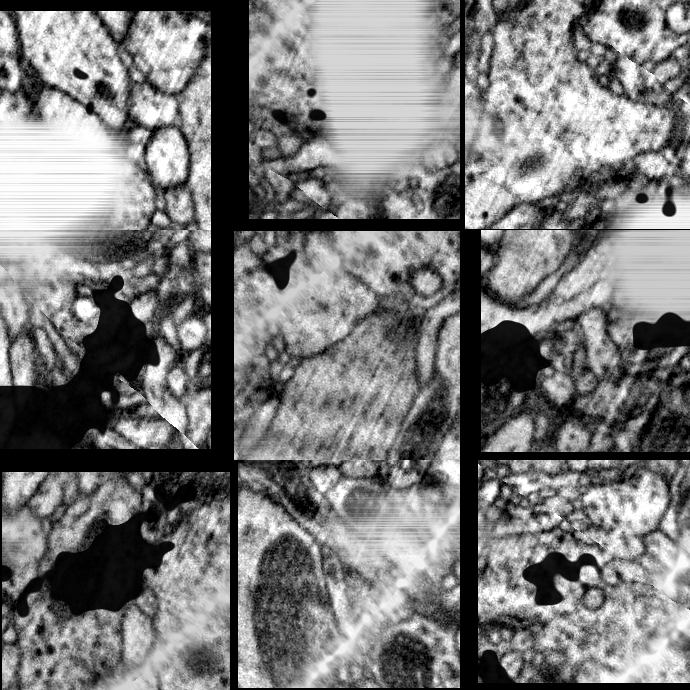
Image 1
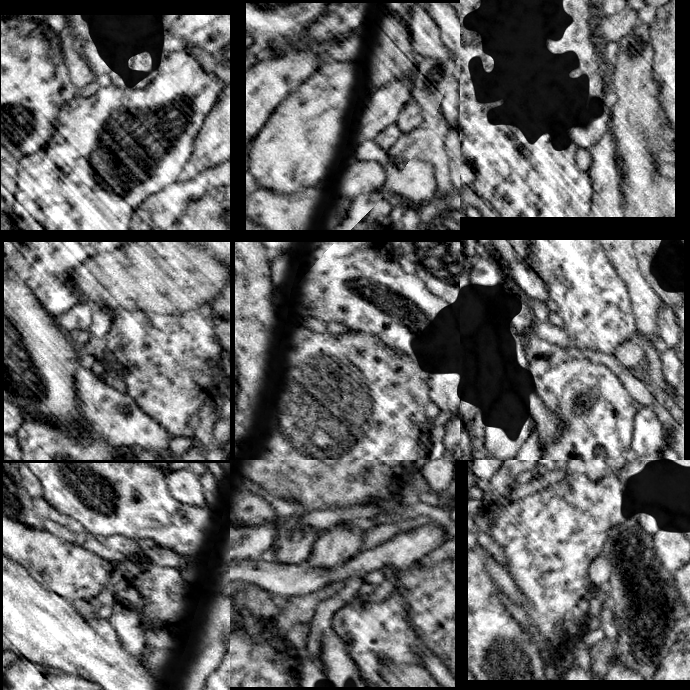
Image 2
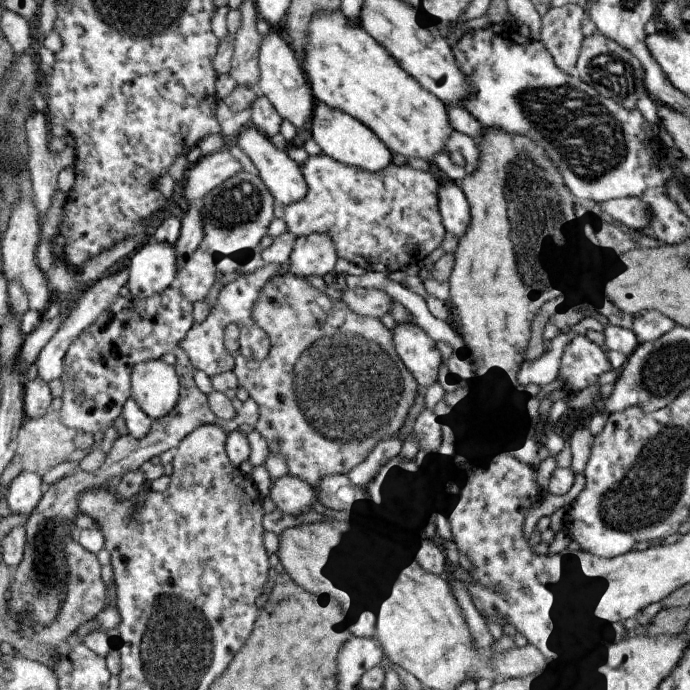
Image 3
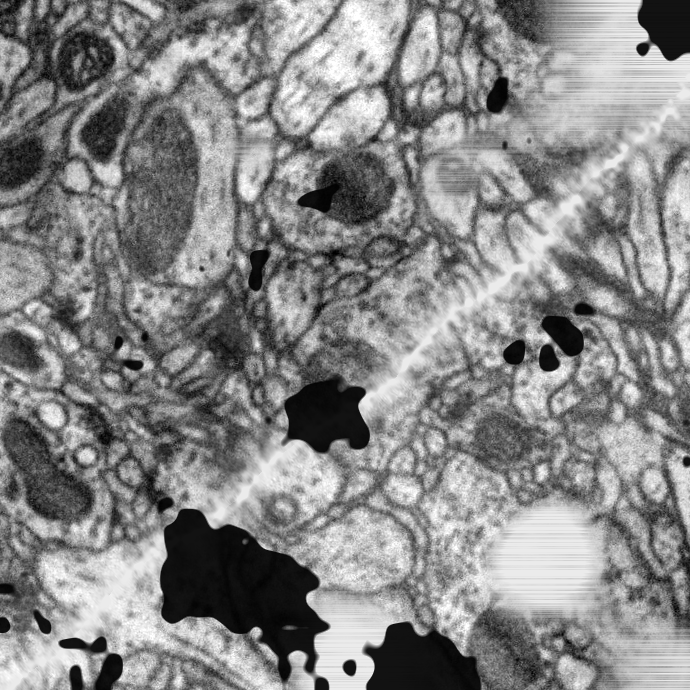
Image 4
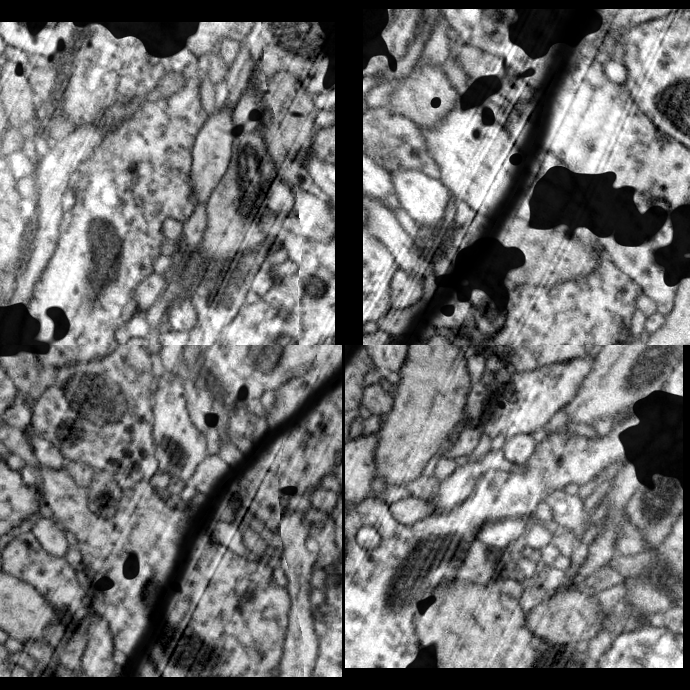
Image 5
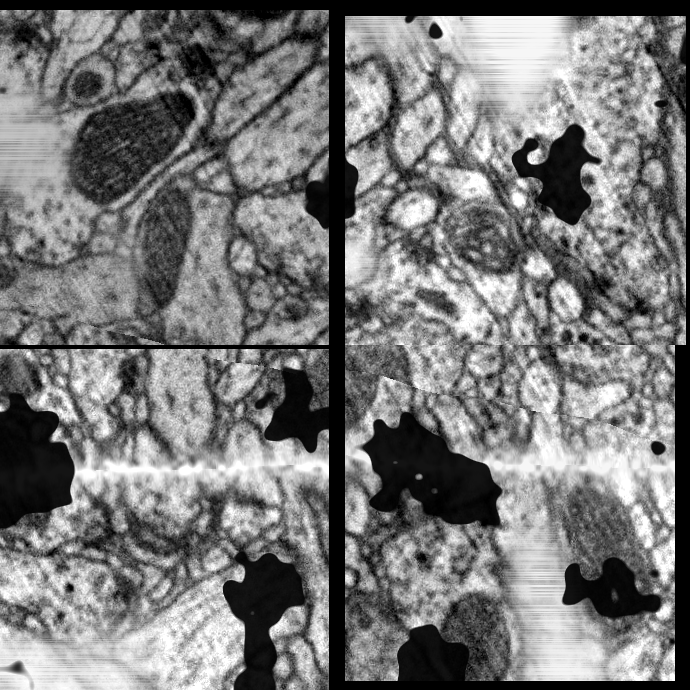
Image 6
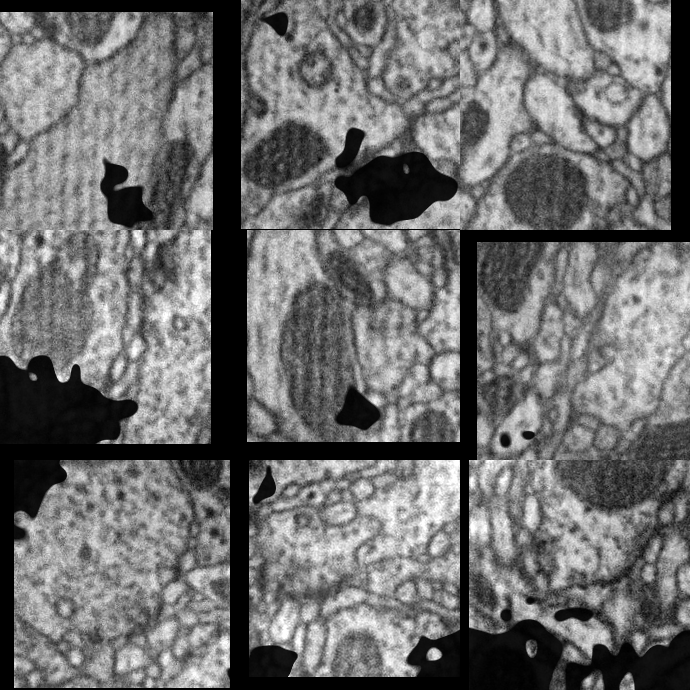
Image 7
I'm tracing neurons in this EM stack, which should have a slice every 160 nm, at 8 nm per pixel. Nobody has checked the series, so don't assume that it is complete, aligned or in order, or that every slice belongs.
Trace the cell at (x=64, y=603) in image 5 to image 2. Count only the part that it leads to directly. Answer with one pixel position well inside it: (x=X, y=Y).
(x=674, y=550)

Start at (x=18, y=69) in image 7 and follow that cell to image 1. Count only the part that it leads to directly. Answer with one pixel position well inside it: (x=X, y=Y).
(x=314, y=311)

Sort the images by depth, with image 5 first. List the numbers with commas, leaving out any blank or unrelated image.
5, 2, 6, 3, 4, 1, 7

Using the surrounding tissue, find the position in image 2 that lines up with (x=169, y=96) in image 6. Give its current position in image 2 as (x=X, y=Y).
(x=183, y=86)

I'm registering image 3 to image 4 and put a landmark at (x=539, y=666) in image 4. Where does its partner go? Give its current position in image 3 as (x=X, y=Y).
(x=141, y=658)

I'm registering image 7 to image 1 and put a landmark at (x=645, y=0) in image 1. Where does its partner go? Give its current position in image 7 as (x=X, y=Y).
(x=431, y=19)

